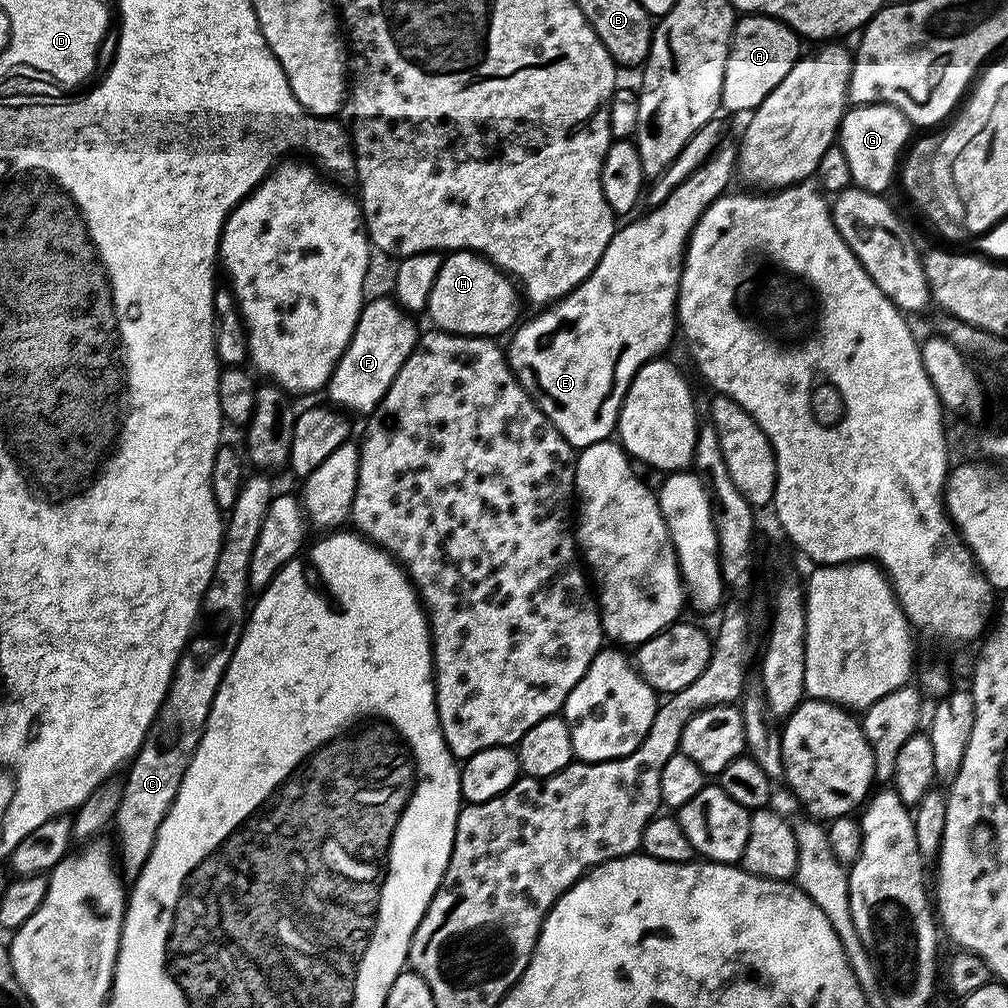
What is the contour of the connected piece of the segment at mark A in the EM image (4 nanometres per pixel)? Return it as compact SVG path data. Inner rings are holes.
M744 14L737 19L732 27L732 41L728 47L726 58L726 74L722 74L722 98L720 103L723 111L744 112L751 114L790 74L790 70L802 55L801 37L793 28L788 28L781 20L773 16L757 16Z

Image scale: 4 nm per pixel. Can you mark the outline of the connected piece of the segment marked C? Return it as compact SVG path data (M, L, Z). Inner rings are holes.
M252 475L245 479L238 490L238 502L234 502L231 512L226 516L218 562L214 562L214 574L210 578L210 586L206 586L202 605L202 620L208 625L201 636L200 633L193 635L184 647L168 687L168 696L162 702L148 737L127 765L128 776L123 777L124 789L114 821L114 840L118 845L119 867L128 878L139 876L150 858L150 850L154 850L158 830L170 806L174 806L174 798L178 798L178 786L182 786L182 778L186 778L194 750L198 750L198 742L202 742L214 694L244 633L244 623L248 621L250 558L258 543L258 533L262 531L262 518L266 518L266 510L274 495L271 482L264 477L267 475Z

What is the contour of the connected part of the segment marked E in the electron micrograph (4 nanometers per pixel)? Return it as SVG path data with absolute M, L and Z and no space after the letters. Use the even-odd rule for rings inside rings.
M721 146L717 148L716 155L710 157L693 176L686 178L686 182L682 182L682 186L678 186L678 190L674 190L670 194L670 198L666 198L666 202L649 207L647 209L649 212L645 216L640 216L637 220L630 221L625 228L624 225L617 227L616 232L606 246L606 250L602 254L602 258L598 262L598 266L594 266L594 270L574 291L566 293L564 298L556 301L555 304L549 304L543 310L537 311L540 313L533 320L526 321L527 319L525 319L511 333L510 339L512 341L506 344L508 365L512 367L512 372L518 378L518 382L528 391L529 396L536 401L536 405L544 411L548 421L563 434L566 442L572 445L573 449L589 448L591 444L609 439L617 431L622 402L626 398L626 390L630 390L630 382L634 378L634 374L638 374L638 370L646 361L657 359L663 353L660 351L671 342L672 335L677 335L678 317L676 315L676 299L680 296L680 279L682 278L682 270L684 269L684 251L688 249L688 239L694 230L694 226L702 218L705 210L719 196L723 196L729 191L728 183L731 182L732 176L734 180L734 169L737 167L737 164L738 152L735 147L727 148L727 146Z

